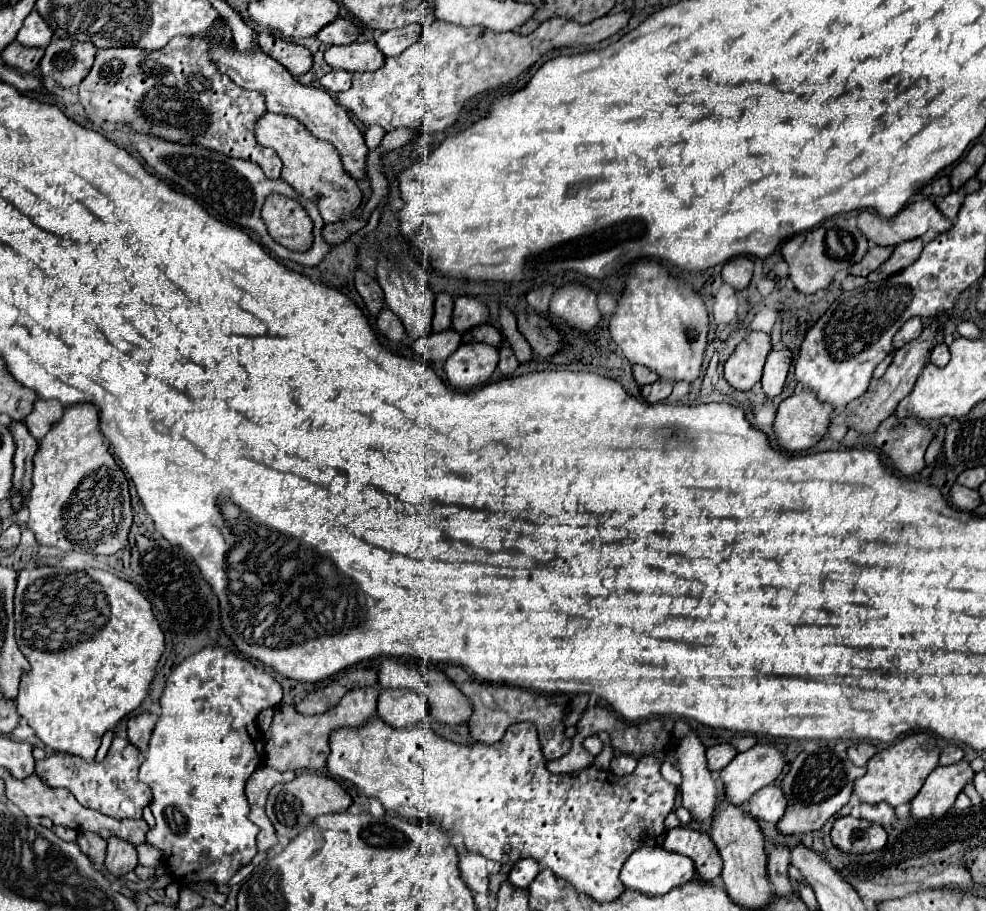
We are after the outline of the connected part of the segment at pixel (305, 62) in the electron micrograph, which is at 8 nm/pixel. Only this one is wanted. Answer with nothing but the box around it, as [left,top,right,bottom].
[258,32,312,78]

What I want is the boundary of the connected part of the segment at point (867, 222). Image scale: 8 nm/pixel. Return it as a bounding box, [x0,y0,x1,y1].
[858,200,952,248]

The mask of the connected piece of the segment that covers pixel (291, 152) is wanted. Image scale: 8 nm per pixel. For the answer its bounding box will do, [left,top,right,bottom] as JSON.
[256,112,362,222]

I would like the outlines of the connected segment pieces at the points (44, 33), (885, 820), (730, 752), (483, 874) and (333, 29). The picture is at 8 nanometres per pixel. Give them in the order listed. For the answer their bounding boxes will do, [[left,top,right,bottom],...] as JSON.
[[16,10,52,46],[860,802,896,828],[706,744,736,770],[460,852,488,894],[318,18,362,46]]

